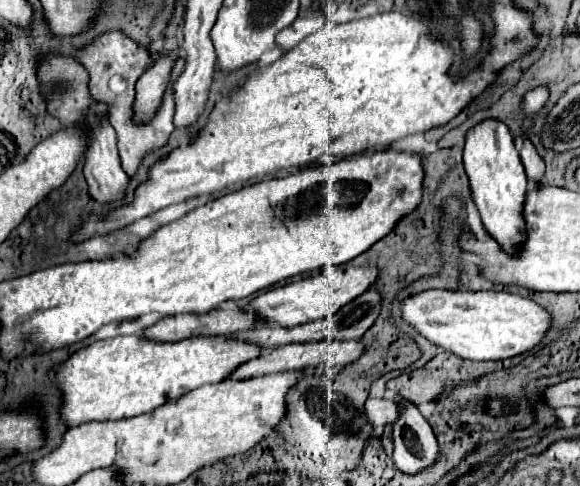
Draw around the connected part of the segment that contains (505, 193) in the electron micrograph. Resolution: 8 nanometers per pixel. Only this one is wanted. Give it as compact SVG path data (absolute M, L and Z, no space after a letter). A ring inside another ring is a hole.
M484 121L476 125L466 137L464 167L484 229L500 245L504 253L508 255L518 253L522 241L526 241L526 221L522 217L524 211L522 207L526 201L528 187L526 187L526 173L508 127L502 125L500 121ZM514 211L518 215L518 245L514 245Z

